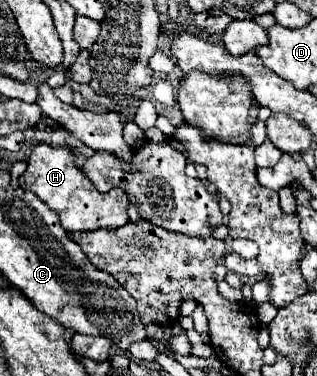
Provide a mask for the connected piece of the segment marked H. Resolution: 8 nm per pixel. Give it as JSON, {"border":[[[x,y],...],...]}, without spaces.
{"border":[[[43,142],[33,146],[29,156],[29,166],[25,174],[19,178],[19,186],[23,190],[31,190],[45,204],[49,204],[49,208],[59,214],[61,226],[67,232],[119,228],[129,222],[127,218],[129,198],[125,196],[125,192],[121,192],[121,188],[113,188],[111,192],[101,194],[97,188],[93,188],[93,182],[81,172],[77,156],[69,152],[69,148],[53,148]]]}

